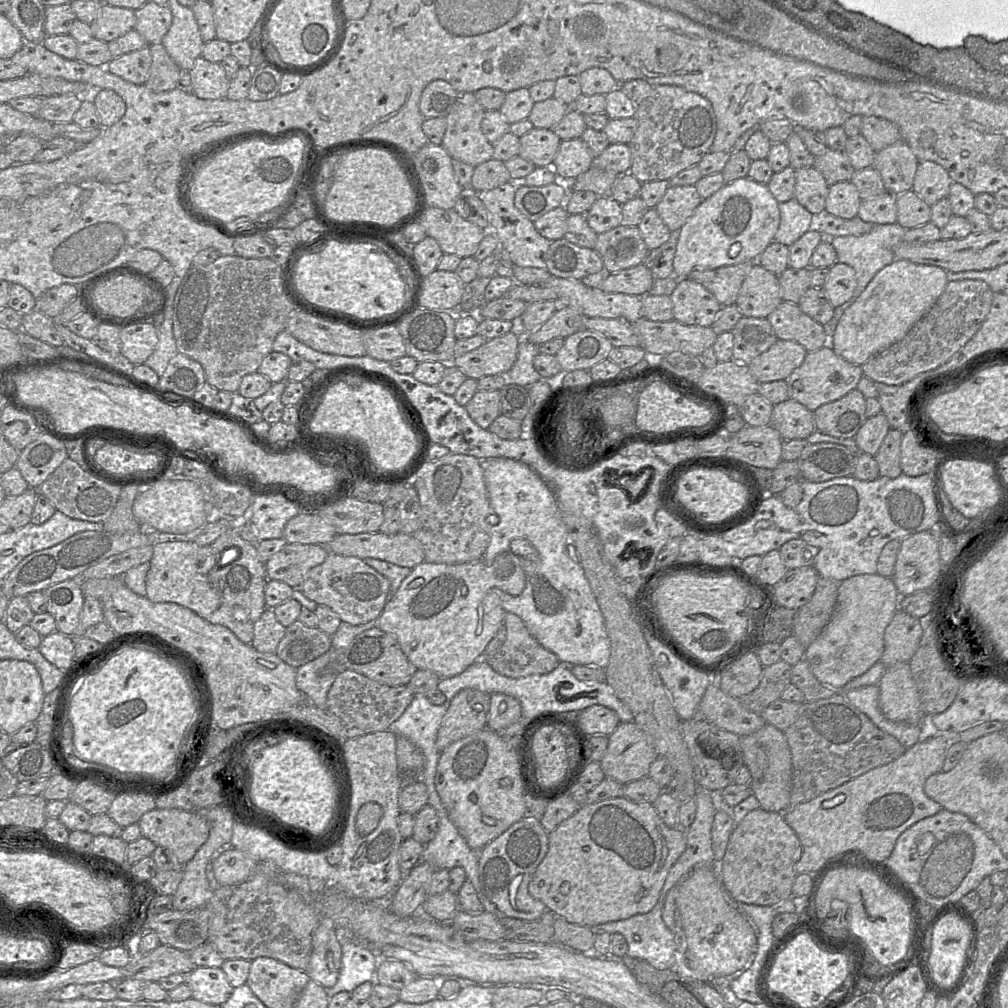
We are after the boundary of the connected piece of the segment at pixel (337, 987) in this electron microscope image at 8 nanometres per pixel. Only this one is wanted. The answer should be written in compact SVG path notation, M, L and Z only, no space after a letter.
M346 942L342 945L341 969L336 984L325 988L328 997L339 992L351 993L365 982L375 982L380 957L362 942Z

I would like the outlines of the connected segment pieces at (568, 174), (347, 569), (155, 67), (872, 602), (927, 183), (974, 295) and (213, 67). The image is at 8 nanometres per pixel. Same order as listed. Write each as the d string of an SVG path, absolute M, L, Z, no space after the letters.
M581 138L561 140L553 162L553 169L561 182L571 182L594 164L594 157Z
M329 553L325 561L312 568L306 574L300 587L295 589L299 589L305 597L314 601L317 605L328 606L339 616L342 622L356 626L377 621L389 600L390 583L383 575L368 566L360 558Z
M161 43L148 45L151 66L144 85L154 93L169 91L177 87L180 68L171 59Z
M876 574L857 575L840 583L832 617L818 638L806 649L804 659L818 681L843 688L879 662L884 633L899 608L899 594L892 578Z
M921 161L912 190L929 206L933 206L948 198L952 183L952 179L942 166L932 161Z
M982 280L948 282L934 306L901 341L861 365L863 376L874 382L899 385L939 367L977 333L990 311L992 301L993 291Z
M199 56L189 70L193 93L201 99L219 99L227 96L229 78L220 62L211 62Z

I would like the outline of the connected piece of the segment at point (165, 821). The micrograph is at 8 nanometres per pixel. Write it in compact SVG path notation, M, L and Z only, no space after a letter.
M155 808L144 813L138 825L141 835L157 846L169 849L185 865L207 841L207 819L183 809Z

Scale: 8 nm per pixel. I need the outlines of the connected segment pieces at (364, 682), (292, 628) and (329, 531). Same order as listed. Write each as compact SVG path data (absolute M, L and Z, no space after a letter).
M345 670L337 675L328 692L326 709L341 720L347 739L352 739L388 730L404 713L413 698L414 694L406 686L390 687L354 671Z
M296 620L286 628L286 633L276 649L276 655L291 667L299 668L331 648L331 636L317 627L310 628Z
M299 510L285 525L283 538L287 543L327 545L337 535L335 528L317 512Z

